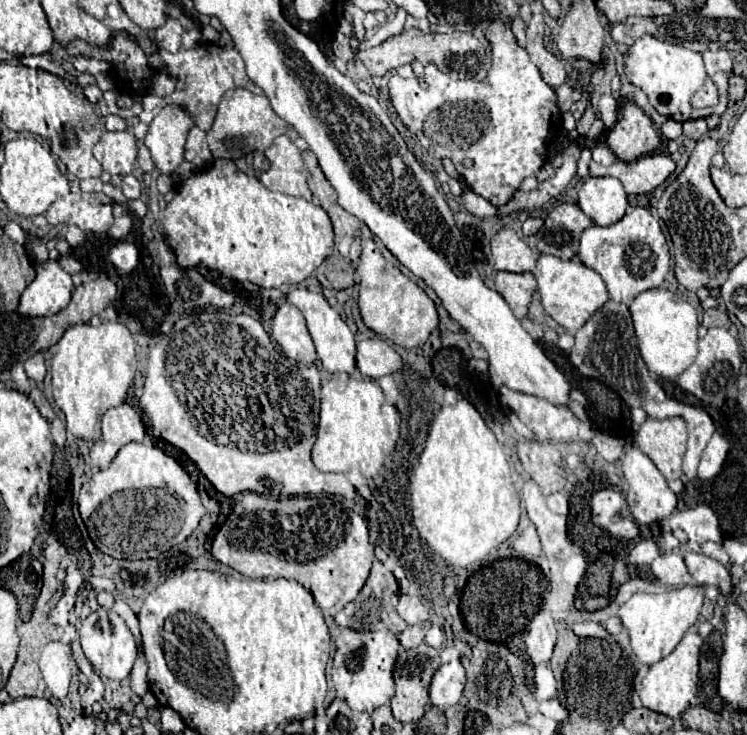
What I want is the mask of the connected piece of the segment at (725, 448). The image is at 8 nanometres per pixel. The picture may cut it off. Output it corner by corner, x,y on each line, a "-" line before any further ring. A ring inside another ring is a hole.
716,432
710,438
710,442
702,454
702,460
698,466
698,478
710,480
710,478
716,477
725,466
723,464
726,462
729,449
728,438
722,433

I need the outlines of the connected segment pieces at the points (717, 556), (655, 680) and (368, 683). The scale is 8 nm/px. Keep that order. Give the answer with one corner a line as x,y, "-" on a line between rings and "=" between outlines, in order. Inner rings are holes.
704,542
700,548
702,548
702,554
706,554
706,556
710,556
710,558
722,562
722,564
728,564
728,562
730,562
730,558
728,558
728,554
726,554
726,550
724,550
722,544
=
688,630
680,644
662,660
650,666
648,674
642,680
642,690
640,690
640,700
646,708
660,712
670,718
678,718
688,706
696,704
698,696
698,656
700,656
700,646
702,638
698,632
=
340,628
336,638
336,654
332,662
332,682
338,698
342,698
352,710
372,712
384,706
394,696
394,662
398,658
398,636
390,630
358,632
352,628

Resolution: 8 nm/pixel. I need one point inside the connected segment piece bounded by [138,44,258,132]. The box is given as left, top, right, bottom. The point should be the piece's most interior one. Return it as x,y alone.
208,70

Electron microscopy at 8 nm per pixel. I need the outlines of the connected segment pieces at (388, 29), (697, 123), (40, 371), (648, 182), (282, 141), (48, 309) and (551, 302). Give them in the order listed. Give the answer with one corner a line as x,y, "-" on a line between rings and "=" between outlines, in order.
400,8
396,15
392,19
385,22
371,39
362,41
359,49
364,50
377,46
390,36
395,36
402,33
404,31
406,16
406,11
=
688,120
682,126
684,126
684,134
692,140
700,140
708,132
708,126
704,120
=
42,352
34,354
32,358
28,358
28,360
24,362
24,370
26,370
28,378
32,378
32,380
36,380
36,382
42,382
44,376
46,376
46,364
44,364
=
668,154
642,156
634,162
614,160
610,166
600,166
594,160
590,162
590,176
614,176
618,178
626,194
646,194
658,188
676,169
675,162
=
278,136
264,154
270,162
270,168
260,174
260,182
268,190
312,200
300,150
288,140
288,136
=
46,260
36,266
34,282
20,296
20,314
54,316
70,302
74,284
58,260
=
542,254
538,258
536,270
532,272
538,280
538,292
542,296
544,310
566,330
574,332
586,324
586,320
606,304
608,290
598,272
584,266
578,260
560,260
556,256

